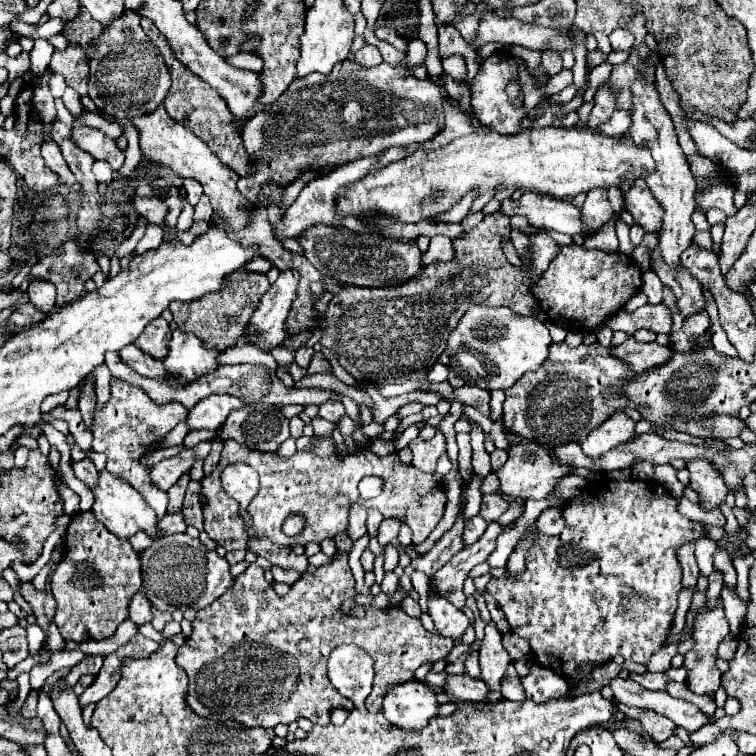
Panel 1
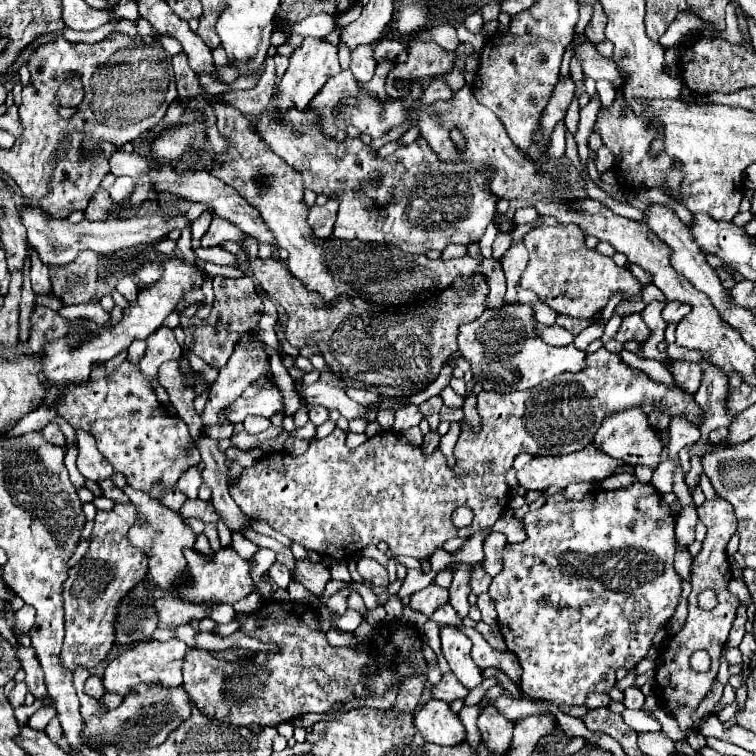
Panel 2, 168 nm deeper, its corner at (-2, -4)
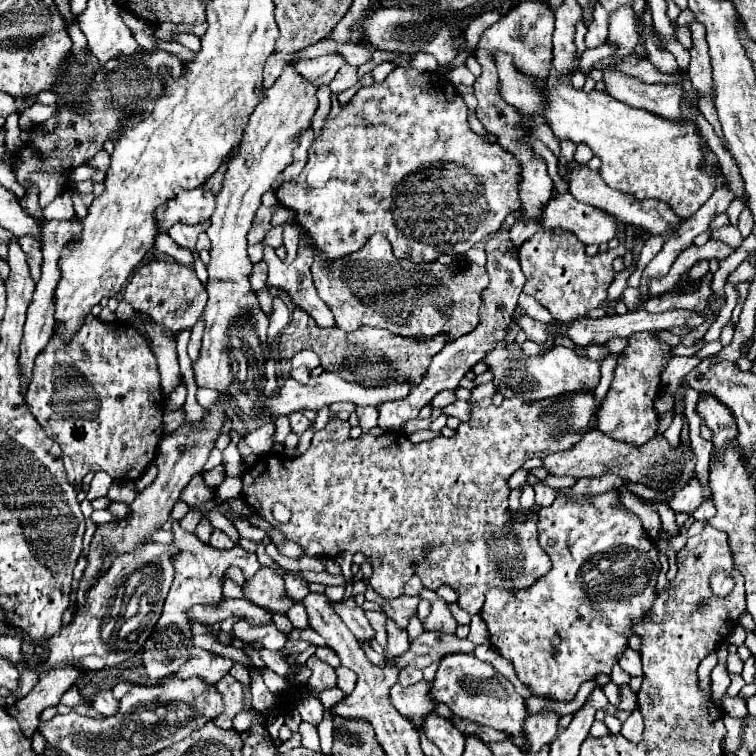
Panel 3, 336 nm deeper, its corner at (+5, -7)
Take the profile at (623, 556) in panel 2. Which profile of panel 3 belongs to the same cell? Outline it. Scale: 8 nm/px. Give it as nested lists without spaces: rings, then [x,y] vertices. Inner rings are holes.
[[[614,490],[586,496],[558,496],[548,508],[540,508],[538,516],[540,546],[550,556],[552,570],[528,590],[490,590],[480,616],[488,626],[492,646],[512,660],[518,678],[536,696],[574,700],[580,684],[592,680],[598,672],[610,674],[628,648],[626,638],[632,634],[632,616],[644,614],[656,598],[660,554],[642,528],[640,518],[618,502]]]

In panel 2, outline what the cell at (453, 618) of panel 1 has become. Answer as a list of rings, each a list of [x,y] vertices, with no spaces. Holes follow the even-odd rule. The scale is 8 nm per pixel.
[[[457,625],[441,627],[441,651],[445,659],[449,661],[449,667],[455,673],[455,677],[467,689],[473,689],[483,681],[481,669],[471,661],[471,655],[469,655],[471,641],[461,629],[457,629]]]

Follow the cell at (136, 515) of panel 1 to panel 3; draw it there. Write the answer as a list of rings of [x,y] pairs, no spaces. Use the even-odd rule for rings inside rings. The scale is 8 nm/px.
[[[174,522],[172,532],[174,532],[174,544],[180,548],[180,554],[172,558],[172,564],[176,568],[176,576],[174,576],[172,588],[166,596],[164,612],[162,612],[154,632],[150,634],[150,638],[144,644],[142,660],[140,660],[150,686],[160,686],[166,678],[176,676],[178,668],[190,658],[190,648],[188,648],[190,638],[192,638],[192,634],[190,634],[192,620],[188,616],[190,608],[196,604],[214,606],[214,604],[218,604],[218,600],[222,600],[222,576],[226,574],[226,570],[230,566],[242,568],[246,580],[250,580],[260,568],[256,554],[250,554],[250,552],[242,550],[240,546],[234,546],[230,550],[218,550],[210,544],[200,542],[194,534],[184,532],[178,522]],[[160,650],[168,650],[168,656],[158,656]]]

